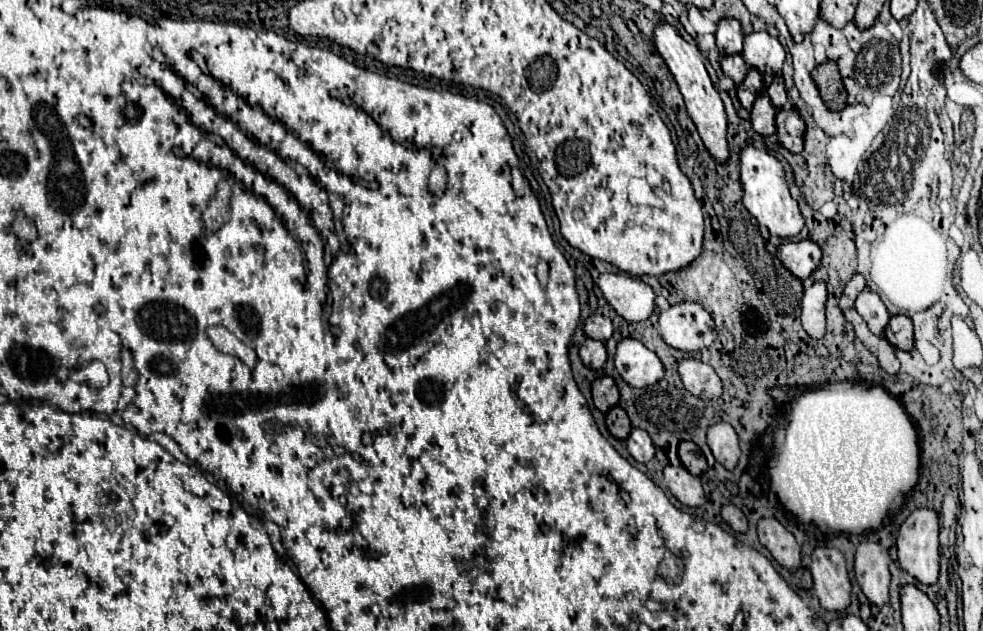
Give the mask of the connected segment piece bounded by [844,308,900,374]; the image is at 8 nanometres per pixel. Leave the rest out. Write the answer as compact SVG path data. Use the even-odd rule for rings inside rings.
M854 308L846 310L844 316L854 324L856 336L858 336L858 338L862 340L862 344L878 358L880 366L882 366L888 374L896 374L896 372L900 370L900 362L898 362L898 358L896 358L896 354L894 354L894 346L892 346L886 338L872 334L872 332L868 330L868 326L864 324L862 316L860 316Z

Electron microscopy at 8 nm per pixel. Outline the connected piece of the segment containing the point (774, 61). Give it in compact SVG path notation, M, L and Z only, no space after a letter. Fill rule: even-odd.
M752 32L744 38L742 56L750 68L762 72L764 86L768 86L774 80L774 76L780 74L786 50L778 42L778 38L770 36L768 32Z

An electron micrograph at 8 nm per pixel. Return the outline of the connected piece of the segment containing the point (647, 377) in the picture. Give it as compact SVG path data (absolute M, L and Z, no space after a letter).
M624 338L618 342L614 364L620 376L634 388L652 386L664 378L664 366L660 358L634 338Z

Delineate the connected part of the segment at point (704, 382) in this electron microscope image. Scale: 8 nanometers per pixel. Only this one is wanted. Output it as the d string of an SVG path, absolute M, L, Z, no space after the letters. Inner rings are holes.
M686 358L678 366L680 378L684 382L684 388L702 398L702 400L716 400L722 394L722 382L714 368L702 360L696 358Z

